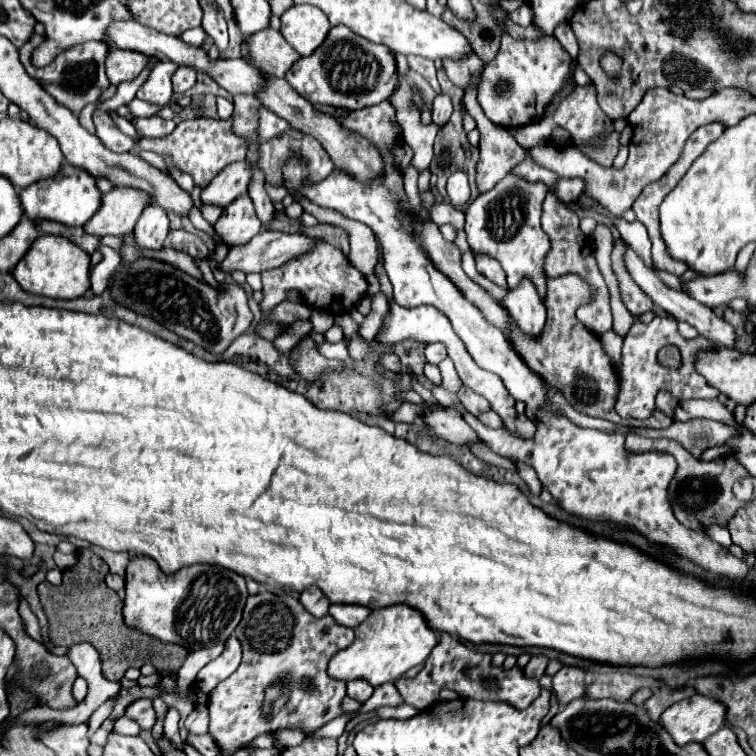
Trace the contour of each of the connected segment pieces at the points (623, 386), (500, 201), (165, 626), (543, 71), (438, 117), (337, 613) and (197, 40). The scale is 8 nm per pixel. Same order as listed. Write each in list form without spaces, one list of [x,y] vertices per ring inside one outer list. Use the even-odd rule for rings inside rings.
[[[656,316],[650,324],[634,324],[624,338],[622,346],[622,358],[620,358],[620,394],[616,402],[616,412],[622,418],[648,418],[654,410],[654,398],[660,390],[672,392],[676,400],[690,400],[690,398],[716,398],[720,392],[712,386],[706,384],[706,380],[694,370],[694,360],[698,350],[702,348],[714,348],[710,340],[706,338],[694,338],[694,340],[684,340],[678,334],[676,320],[674,318],[660,318]],[[664,346],[676,346],[682,356],[682,366],[678,370],[670,370],[658,364],[658,352]]]
[[[512,174],[504,176],[492,190],[480,194],[466,210],[466,240],[474,254],[488,254],[500,262],[508,276],[510,288],[514,288],[522,278],[536,284],[540,296],[546,294],[546,274],[544,258],[550,250],[550,240],[540,226],[542,202],[546,198],[546,186],[542,182],[528,184]]]
[[[134,556],[126,568],[126,600],[124,600],[124,618],[130,628],[138,628],[144,634],[150,634],[158,640],[182,644],[186,650],[206,648],[210,644],[226,642],[242,618],[246,604],[246,580],[226,568],[194,564],[186,566],[176,574],[160,572],[160,566],[150,556]]]
[[[504,34],[500,52],[492,62],[486,64],[482,72],[482,88],[478,88],[478,102],[484,114],[498,126],[528,126],[542,120],[546,106],[566,86],[568,80],[572,80],[572,56],[556,38],[544,36],[534,40],[514,40]],[[498,80],[510,82],[510,88],[504,94],[494,92],[494,84]]]
[[[438,94],[432,102],[432,122],[440,128],[444,128],[450,120],[450,114],[452,114],[452,102],[446,94]]]
[[[332,604],[330,606],[330,616],[348,628],[356,628],[360,622],[364,622],[364,618],[370,614],[368,608],[364,606],[354,606],[354,604]]]
[[[198,26],[198,28],[186,30],[180,38],[182,38],[184,42],[190,42],[190,44],[204,44],[204,42],[206,42],[206,30],[204,30],[202,26]]]

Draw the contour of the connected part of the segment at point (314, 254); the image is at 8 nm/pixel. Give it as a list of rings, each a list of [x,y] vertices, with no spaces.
[[[322,240],[304,256],[296,256],[294,260],[288,260],[286,264],[278,268],[262,272],[262,284],[264,284],[262,288],[264,298],[260,302],[262,314],[270,314],[280,302],[284,302],[286,300],[284,292],[296,290],[302,296],[306,306],[314,310],[324,310],[336,316],[336,314],[342,314],[354,308],[366,296],[366,290],[368,290],[366,278],[350,264],[350,260],[338,248]]]

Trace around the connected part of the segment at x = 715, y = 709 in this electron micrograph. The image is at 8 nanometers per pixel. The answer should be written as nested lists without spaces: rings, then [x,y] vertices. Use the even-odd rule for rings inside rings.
[[[696,694],[672,704],[660,716],[660,722],[680,746],[688,742],[704,742],[726,724],[726,708],[716,700]]]

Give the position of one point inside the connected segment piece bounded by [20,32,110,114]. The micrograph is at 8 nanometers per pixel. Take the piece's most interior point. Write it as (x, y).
(76, 78)

